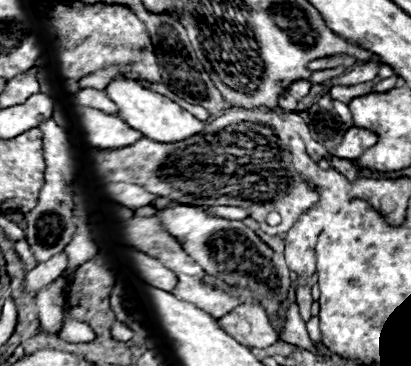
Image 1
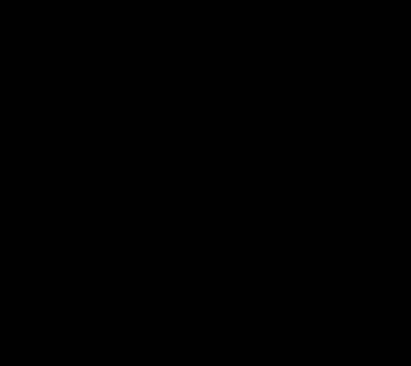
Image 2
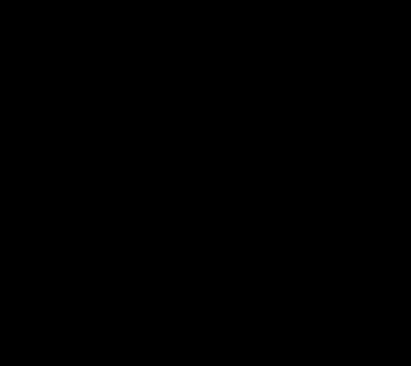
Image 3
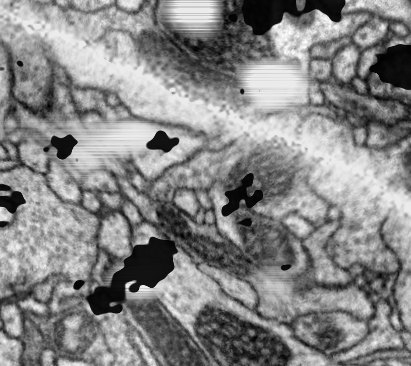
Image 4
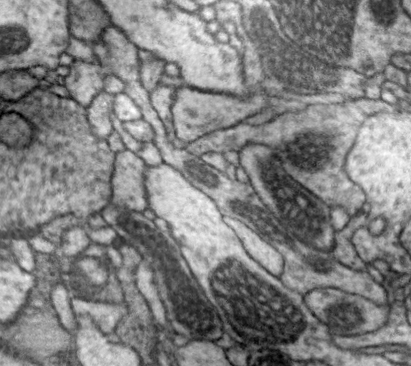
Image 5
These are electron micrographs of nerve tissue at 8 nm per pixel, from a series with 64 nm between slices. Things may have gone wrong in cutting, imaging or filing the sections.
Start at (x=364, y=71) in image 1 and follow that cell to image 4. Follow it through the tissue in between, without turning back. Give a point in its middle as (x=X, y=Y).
(x=344, y=69)

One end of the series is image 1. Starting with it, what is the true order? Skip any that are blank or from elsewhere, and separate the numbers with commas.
1, 4, 5

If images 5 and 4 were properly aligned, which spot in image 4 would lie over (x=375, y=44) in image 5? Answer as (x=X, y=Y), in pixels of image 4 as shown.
(x=296, y=43)

